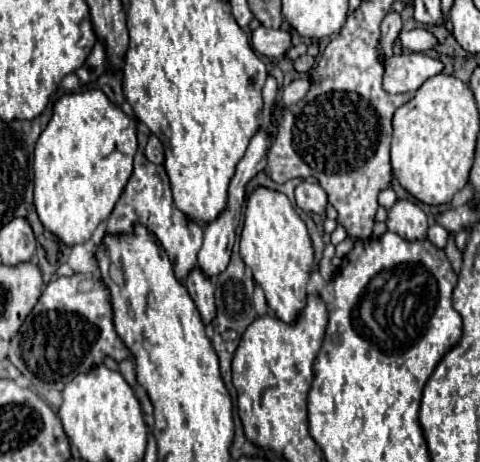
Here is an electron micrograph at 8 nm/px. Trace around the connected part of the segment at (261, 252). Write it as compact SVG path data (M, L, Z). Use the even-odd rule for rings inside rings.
M258 186L250 192L244 208L244 228L240 234L240 256L252 268L256 284L262 286L270 310L282 322L294 322L306 306L306 284L310 278L314 250L306 224L296 214L286 194Z

